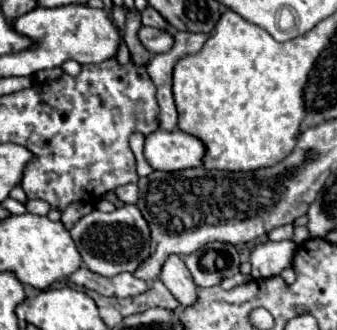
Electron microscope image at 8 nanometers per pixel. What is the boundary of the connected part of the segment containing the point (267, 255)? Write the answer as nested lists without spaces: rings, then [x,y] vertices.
[[[267,240],[267,242],[255,244],[251,250],[251,256],[249,256],[251,276],[255,280],[277,276],[283,268],[291,266],[295,248],[297,248],[295,242],[271,242],[271,240]]]

